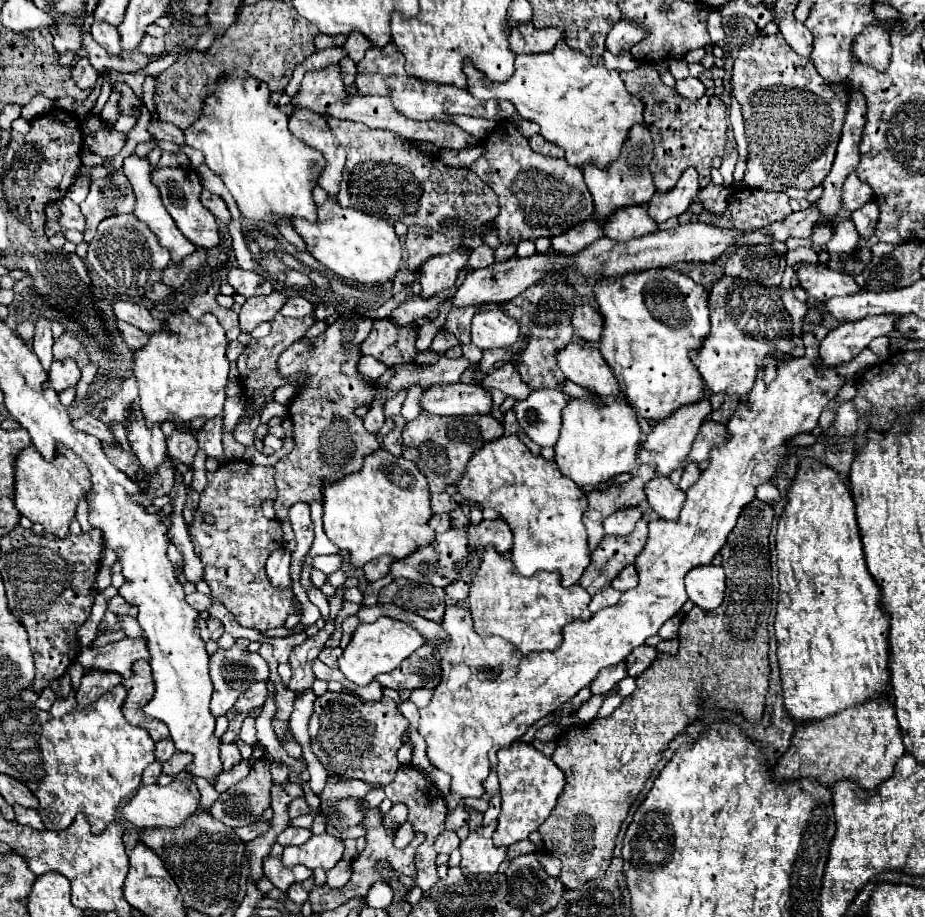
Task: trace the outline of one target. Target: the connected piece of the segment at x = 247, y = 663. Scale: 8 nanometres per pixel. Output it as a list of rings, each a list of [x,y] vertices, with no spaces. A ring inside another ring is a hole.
[[[238,638],[228,650],[218,648],[214,654],[210,654],[210,676],[214,682],[214,694],[212,694],[212,714],[220,716],[226,714],[238,700],[238,696],[242,694],[242,690],[248,688],[250,682],[268,682],[270,670],[266,660],[258,654],[258,652],[250,652],[248,650],[248,640]]]

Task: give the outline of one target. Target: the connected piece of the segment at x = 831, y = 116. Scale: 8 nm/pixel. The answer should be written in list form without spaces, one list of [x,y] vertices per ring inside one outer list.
[[[754,36],[742,44],[732,70],[732,94],[742,106],[748,136],[744,184],[754,190],[810,190],[830,174],[848,108],[846,84],[826,82],[810,58],[796,54],[784,36]]]

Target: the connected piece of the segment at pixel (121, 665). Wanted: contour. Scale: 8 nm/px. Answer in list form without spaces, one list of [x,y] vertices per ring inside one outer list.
[[[124,638],[104,648],[84,648],[78,662],[84,668],[102,668],[118,672],[122,678],[132,676],[132,664],[140,658],[148,660],[148,648],[142,638]]]

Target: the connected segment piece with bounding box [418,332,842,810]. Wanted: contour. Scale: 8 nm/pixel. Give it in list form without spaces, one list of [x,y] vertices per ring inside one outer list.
[[[804,332],[804,346],[806,354],[802,358],[790,358],[778,362],[778,374],[776,378],[766,384],[764,382],[764,370],[758,372],[758,378],[748,392],[748,404],[740,402],[736,412],[730,416],[726,426],[726,440],[722,446],[716,446],[710,450],[710,464],[706,470],[702,470],[698,482],[690,486],[686,492],[686,502],[680,512],[678,522],[670,520],[652,520],[650,522],[650,538],[646,548],[636,560],[638,570],[638,586],[632,590],[626,590],[616,606],[602,608],[592,616],[590,622],[572,622],[564,628],[564,644],[554,652],[530,652],[530,656],[520,654],[520,650],[500,638],[500,636],[480,636],[474,630],[472,614],[466,606],[450,604],[444,610],[442,616],[442,630],[450,636],[450,642],[440,642],[438,654],[440,654],[440,666],[444,670],[442,682],[434,690],[432,702],[426,708],[420,708],[420,732],[428,742],[428,758],[430,762],[440,768],[442,772],[452,776],[452,788],[450,796],[446,798],[448,810],[454,810],[464,798],[468,796],[484,796],[482,780],[488,776],[488,750],[492,746],[506,748],[514,740],[518,740],[534,722],[554,712],[558,706],[562,706],[566,700],[576,696],[584,686],[590,686],[602,668],[614,666],[626,660],[626,656],[632,652],[632,648],[642,646],[646,638],[658,634],[660,626],[676,616],[684,602],[688,600],[684,590],[684,576],[694,566],[710,564],[712,558],[720,552],[724,546],[730,530],[734,528],[742,508],[754,498],[756,486],[770,482],[776,476],[776,468],[780,462],[788,456],[788,448],[784,442],[794,438],[800,432],[812,432],[818,426],[820,412],[830,402],[830,398],[840,390],[842,380],[836,374],[834,368],[822,366],[818,357],[820,342],[814,338],[812,332]]]

